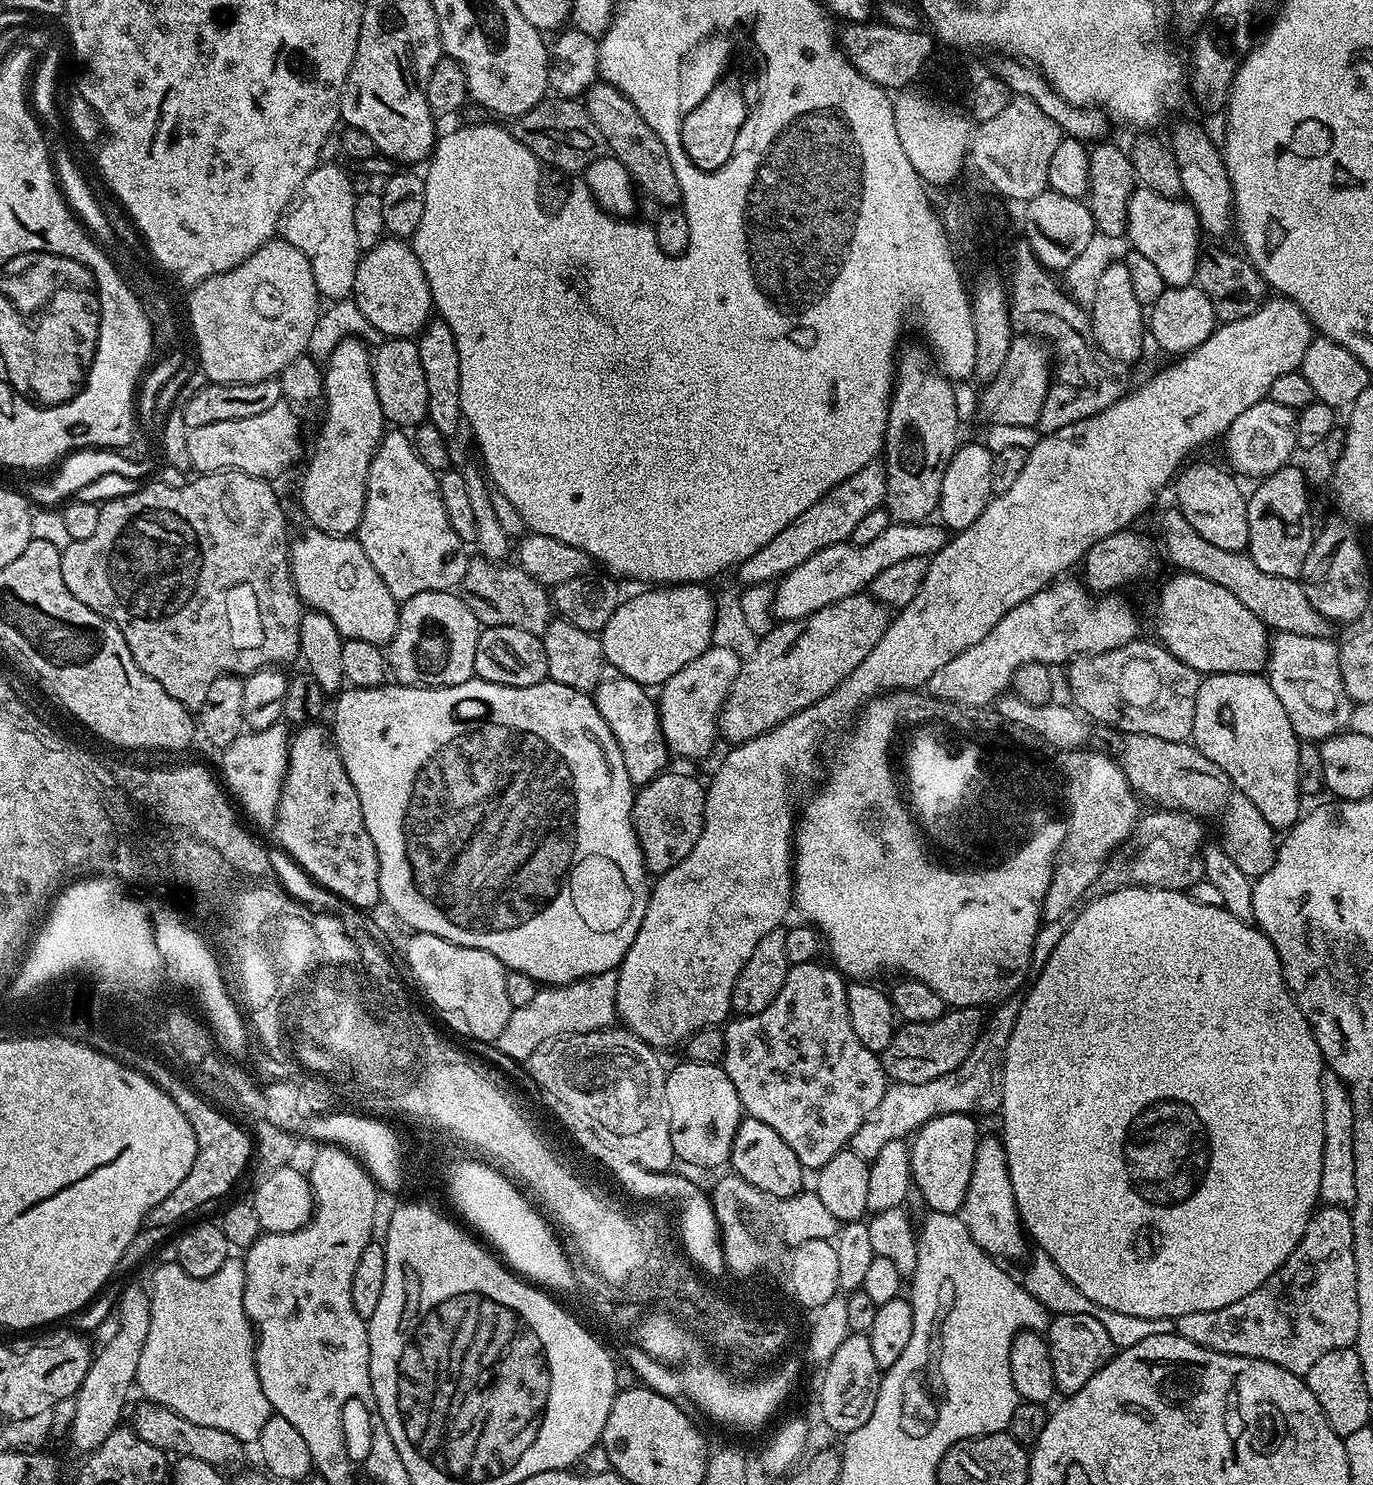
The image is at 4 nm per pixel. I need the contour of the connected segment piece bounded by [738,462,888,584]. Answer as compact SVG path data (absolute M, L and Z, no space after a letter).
M871 462L862 466L862 470L858 470L858 474L850 474L850 478L838 482L838 486L831 488L825 496L820 496L818 502L814 502L814 506L810 506L805 512L798 514L798 518L794 518L790 522L790 526L786 526L786 530L778 530L778 534L774 538L770 538L770 542L766 542L766 546L762 546L754 554L750 554L750 558L742 561L738 566L741 582L764 584L767 580L779 581L795 567L801 566L802 562L806 562L806 558L814 558L814 554L818 554L818 550L826 550L826 546L845 543L854 534L854 526L858 526L858 522L862 522L862 518L866 518L866 514L870 514L870 510L881 507L885 503L887 495L887 467L880 462Z

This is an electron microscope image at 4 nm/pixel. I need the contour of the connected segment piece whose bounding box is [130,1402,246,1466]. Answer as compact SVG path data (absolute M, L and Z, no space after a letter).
M140 1402L130 1427L138 1434L138 1438L142 1438L142 1442L150 1442L150 1446L158 1446L158 1450L176 1458L202 1458L202 1462L225 1466L238 1463L246 1452L245 1445L234 1438L234 1434L226 1434L226 1430L214 1430L214 1426L198 1426L198 1422L190 1422L190 1418L182 1418L182 1414L174 1414L174 1410L161 1404Z

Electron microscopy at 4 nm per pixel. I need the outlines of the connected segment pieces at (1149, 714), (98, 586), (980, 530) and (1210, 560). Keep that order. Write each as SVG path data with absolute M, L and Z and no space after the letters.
M1144 639L1131 640L1114 650L1077 656L1071 661L1066 668L1068 688L1072 691L1071 703L1097 725L1109 724L1112 728L1121 728L1119 731L1124 734L1137 732L1154 738L1187 741L1194 726L1194 706L1200 689L1201 673L1186 666L1186 662L1182 662L1173 652L1169 652L1163 643L1155 639Z
M209 472L189 479L187 484L174 489L172 486L159 482L148 484L137 492L128 492L125 496L116 496L113 500L103 501L100 504L98 514L98 526L94 534L85 540L73 540L70 546L66 546L60 553L60 565L62 566L62 582L66 582L66 590L78 598L90 610L94 610L99 616L104 616L118 626L122 638L126 638L126 646L130 646L130 654L142 670L170 698L182 702L189 710L198 710L206 698L206 690L210 682L219 676L239 676L247 678L252 673L271 668L273 666L285 666L300 654L300 617L302 615L302 601L296 592L292 581L292 568L288 564L288 549L290 547L290 535L288 536L288 520L284 517L284 508L276 497L276 492L271 488L267 479L251 476L245 472Z
M1277 295L1275 298L1265 300L1257 312L1250 314L1250 318L1238 318L1221 323L1216 331L1210 334L1210 338L1206 338L1206 342L1202 342L1202 346L1181 355L1177 359L1180 360L1177 364L1172 364L1169 368L1154 373L1137 392L1132 392L1129 396L1128 393L1121 395L1120 399L1113 402L1109 408L1094 414L1090 418L1082 418L1078 422L1062 426L1062 430L1041 435L1032 445L1026 458L1026 467L1022 469L1022 475L1015 480L1014 486L1010 486L1010 490L993 495L992 499L988 501L986 510L982 510L982 514L978 514L978 518L974 518L974 522L970 522L970 526L966 526L960 532L955 533L948 543L943 544L928 560L926 578L922 582L922 590L918 590L918 598L914 598L914 602L910 602L905 608L899 609L889 619L888 628L882 634L882 638L878 638L878 642L872 647L870 654L866 654L866 658L862 658L859 666L833 692L826 694L821 700L811 704L809 708L804 708L798 714L786 718L778 726L774 726L770 732L763 732L758 734L758 738L750 738L746 742L727 749L729 752L725 754L720 769L713 774L712 781L707 781L706 784L702 834L698 834L698 842L694 842L694 850L690 850L690 854L686 854L686 858L682 858L682 862L678 862L678 866L661 872L655 877L648 893L648 905L646 906L646 914L642 918L642 926L638 926L638 938L634 938L626 958L615 973L616 1014L627 1031L634 1033L640 1040L646 1041L651 1048L663 1050L663 1048L677 1047L676 1049L679 1049L698 1030L715 1028L723 1025L729 1019L732 1012L734 982L738 978L742 966L746 966L750 954L754 954L754 946L758 946L758 942L762 942L762 938L766 938L766 934L770 934L770 930L779 928L785 923L783 920L788 916L788 908L790 912L794 904L792 899L794 821L797 819L798 812L797 809L792 809L792 772L798 771L799 768L815 766L816 751L820 748L820 739L827 732L834 731L835 728L844 728L848 723L849 727L857 713L873 696L879 696L893 690L916 690L927 685L929 678L938 670L942 670L942 666L946 666L946 662L950 662L950 658L958 658L958 654L962 654L962 650L970 650L970 646L982 642L982 638L986 638L986 634L990 634L990 630L994 630L994 626L998 626L998 622L1002 622L1002 618L1006 614L1010 614L1010 610L1014 610L1014 606L1026 602L1026 598L1038 594L1057 578L1063 577L1067 573L1064 572L1067 568L1072 568L1075 564L1077 567L1083 561L1084 555L1090 550L1090 546L1094 546L1094 542L1098 542L1115 532L1125 531L1131 525L1128 523L1138 519L1155 502L1156 495L1164 487L1167 486L1168 488L1173 483L1174 477L1181 471L1185 461L1189 459L1187 456L1195 448L1200 448L1203 444L1210 443L1211 440L1218 439L1219 441L1228 431L1231 423L1238 417L1238 414L1245 413L1250 406L1254 406L1259 400L1267 397L1270 386L1274 386L1274 381L1278 377L1299 369L1302 358L1306 358L1306 350L1313 338L1314 329L1304 311L1287 296Z
M1176 506L1161 514L1158 540L1162 545L1163 555L1165 552L1169 562L1177 564L1177 569L1218 582L1218 586L1226 586L1226 590L1230 590L1230 594L1234 594L1234 598L1238 598L1238 602L1242 602L1242 606L1246 606L1246 610L1250 610L1250 614L1257 616L1273 633L1306 634L1310 638L1323 640L1333 635L1333 621L1327 620L1313 606L1299 579L1291 580L1278 578L1278 574L1266 574L1266 570L1254 566L1254 558L1247 551L1231 552L1206 542Z

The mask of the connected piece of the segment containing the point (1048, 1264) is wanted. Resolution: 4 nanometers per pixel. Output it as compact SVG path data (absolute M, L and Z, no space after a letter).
M1033 1249L1033 1252L1025 1276L1022 1276L1022 1283L1027 1292L1051 1315L1060 1314L1090 1314L1097 1318L1098 1322L1105 1326L1106 1332L1110 1334L1110 1340L1114 1342L1117 1349L1129 1348L1137 1345L1145 1338L1157 1337L1158 1334L1175 1332L1175 1319L1150 1319L1140 1318L1138 1315L1119 1313L1116 1310L1106 1310L1094 1302L1091 1302L1066 1276L1054 1266L1054 1260L1045 1251Z

